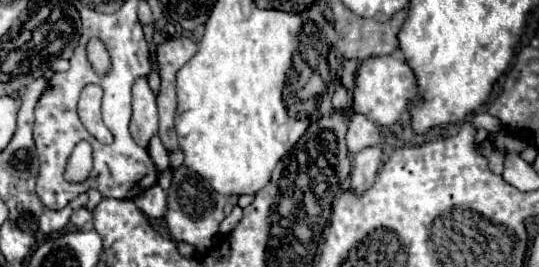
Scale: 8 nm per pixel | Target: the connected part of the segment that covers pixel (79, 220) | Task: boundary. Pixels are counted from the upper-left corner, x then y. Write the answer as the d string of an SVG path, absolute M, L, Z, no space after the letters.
M76 209L74 213L72 213L72 217L70 217L70 221L76 225L76 227L86 227L90 221L92 221L92 215L90 215L90 211L88 209Z

